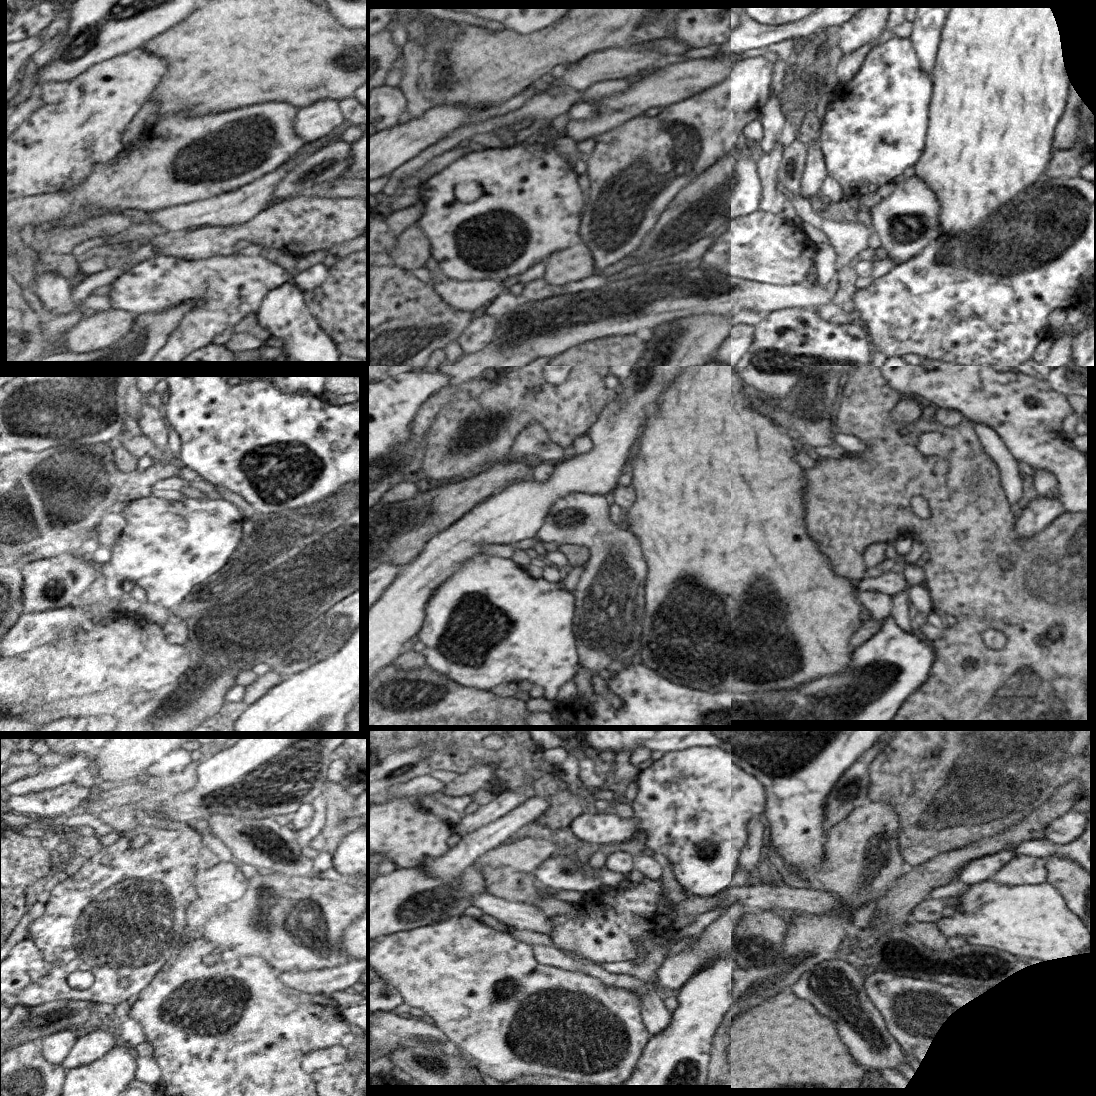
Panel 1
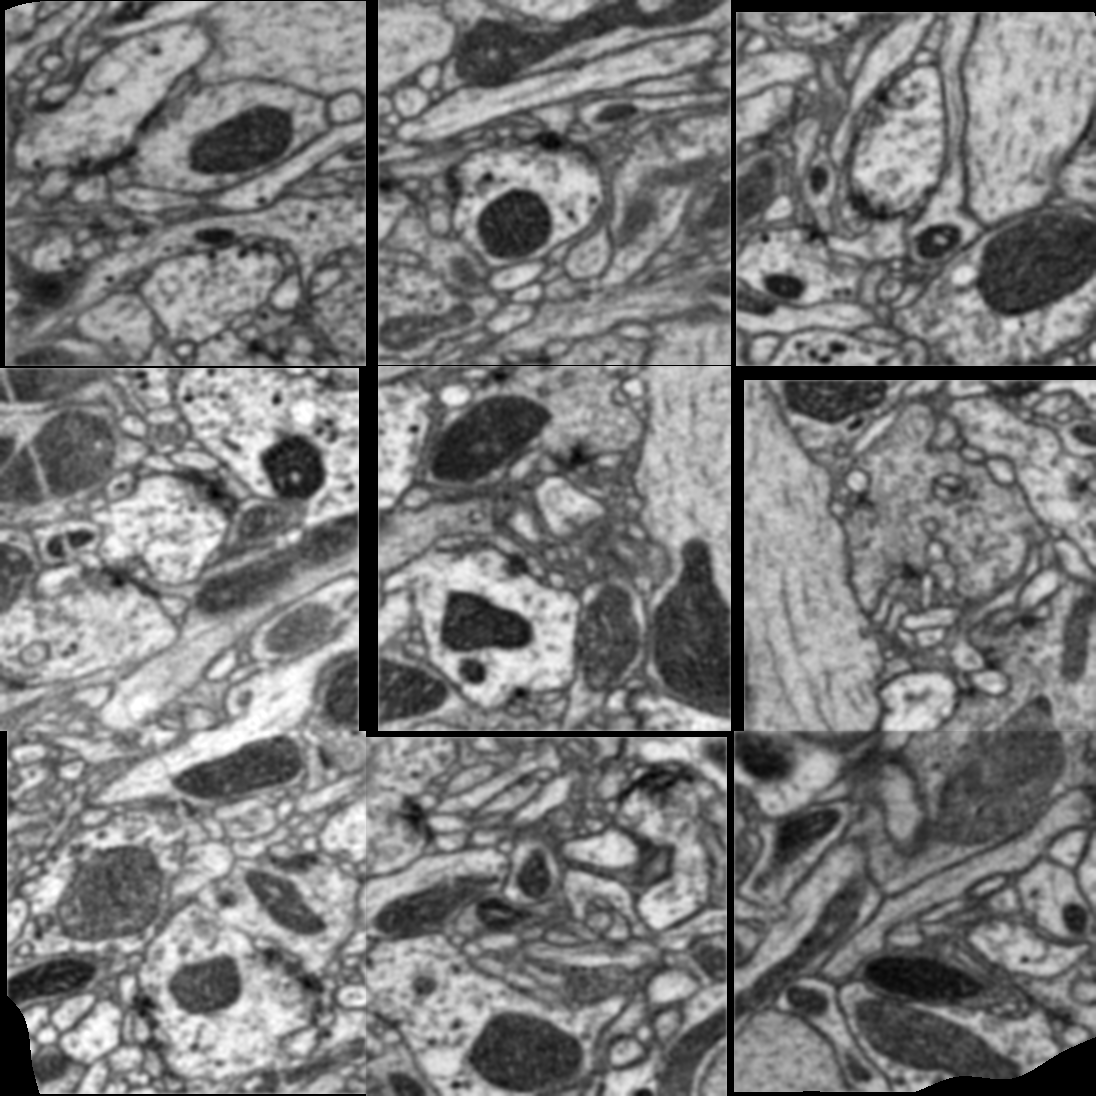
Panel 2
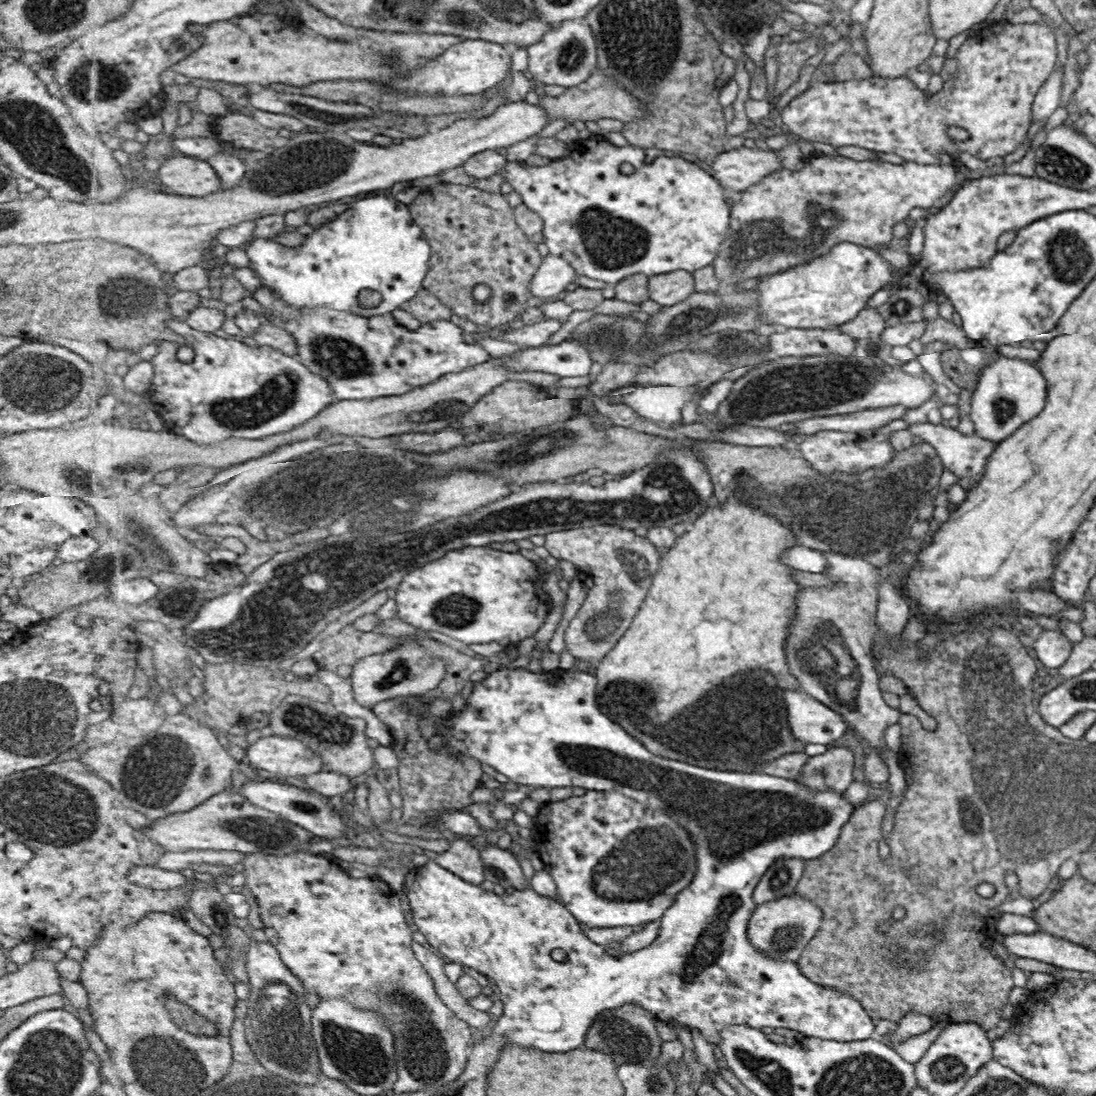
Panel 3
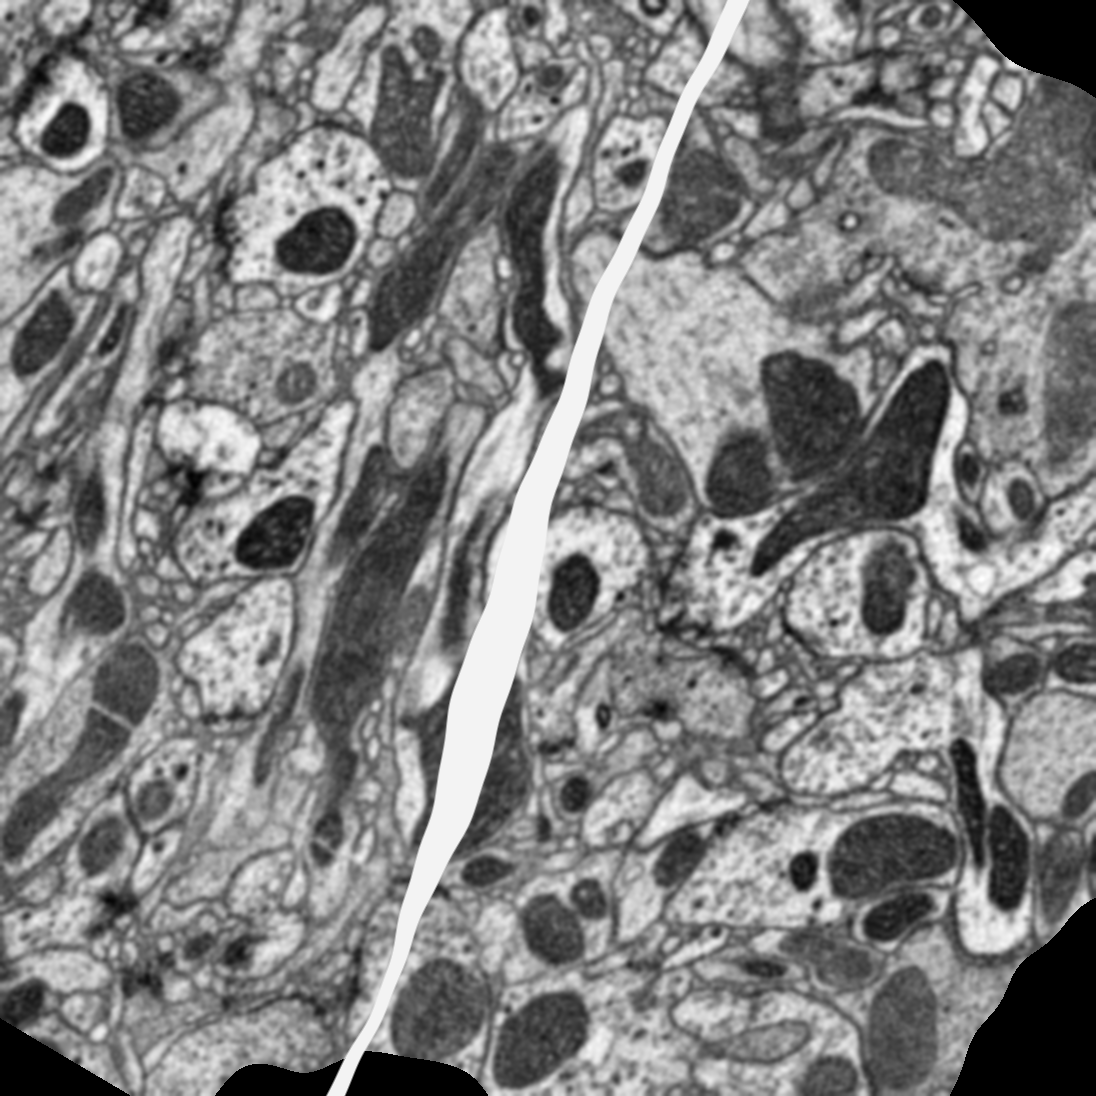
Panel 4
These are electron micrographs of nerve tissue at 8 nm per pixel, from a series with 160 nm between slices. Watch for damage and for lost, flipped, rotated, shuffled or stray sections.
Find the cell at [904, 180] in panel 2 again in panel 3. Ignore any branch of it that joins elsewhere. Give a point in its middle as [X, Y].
[1021, 294]

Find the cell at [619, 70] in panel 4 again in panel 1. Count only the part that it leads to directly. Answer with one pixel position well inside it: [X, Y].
[848, 239]

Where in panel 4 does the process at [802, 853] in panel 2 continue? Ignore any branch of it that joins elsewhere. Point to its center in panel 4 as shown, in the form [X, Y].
[973, 469]

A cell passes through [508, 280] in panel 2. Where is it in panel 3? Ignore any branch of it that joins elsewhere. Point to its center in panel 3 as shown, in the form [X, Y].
[557, 274]

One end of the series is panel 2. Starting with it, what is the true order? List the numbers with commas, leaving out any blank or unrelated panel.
2, 1, 4, 3

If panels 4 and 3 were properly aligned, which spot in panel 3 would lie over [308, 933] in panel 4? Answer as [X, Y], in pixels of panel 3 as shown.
[32, 581]

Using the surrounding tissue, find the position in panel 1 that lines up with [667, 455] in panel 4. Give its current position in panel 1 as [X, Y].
[638, 585]

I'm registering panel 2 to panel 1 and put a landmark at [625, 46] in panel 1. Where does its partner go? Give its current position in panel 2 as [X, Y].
[658, 41]

